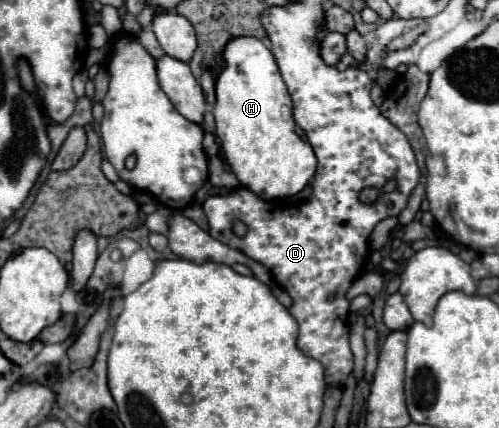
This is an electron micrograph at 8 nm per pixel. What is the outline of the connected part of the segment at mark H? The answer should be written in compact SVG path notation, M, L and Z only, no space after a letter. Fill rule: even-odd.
M236 36L226 42L222 58L226 66L216 78L213 116L232 174L266 200L298 194L316 172L316 156L294 124L292 100L270 48L260 38Z

